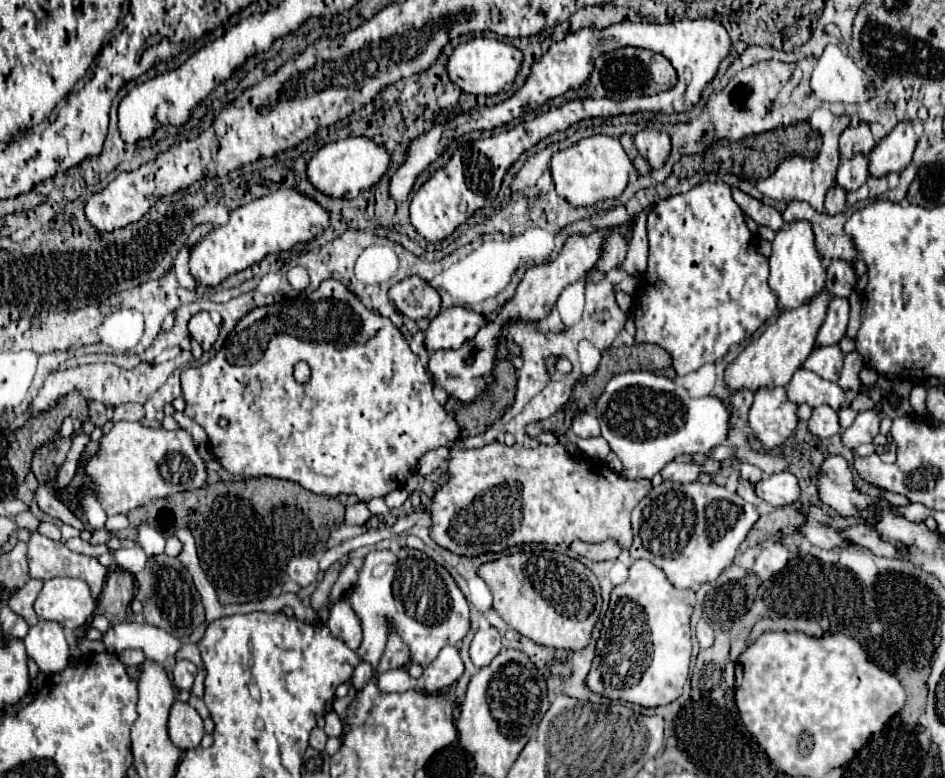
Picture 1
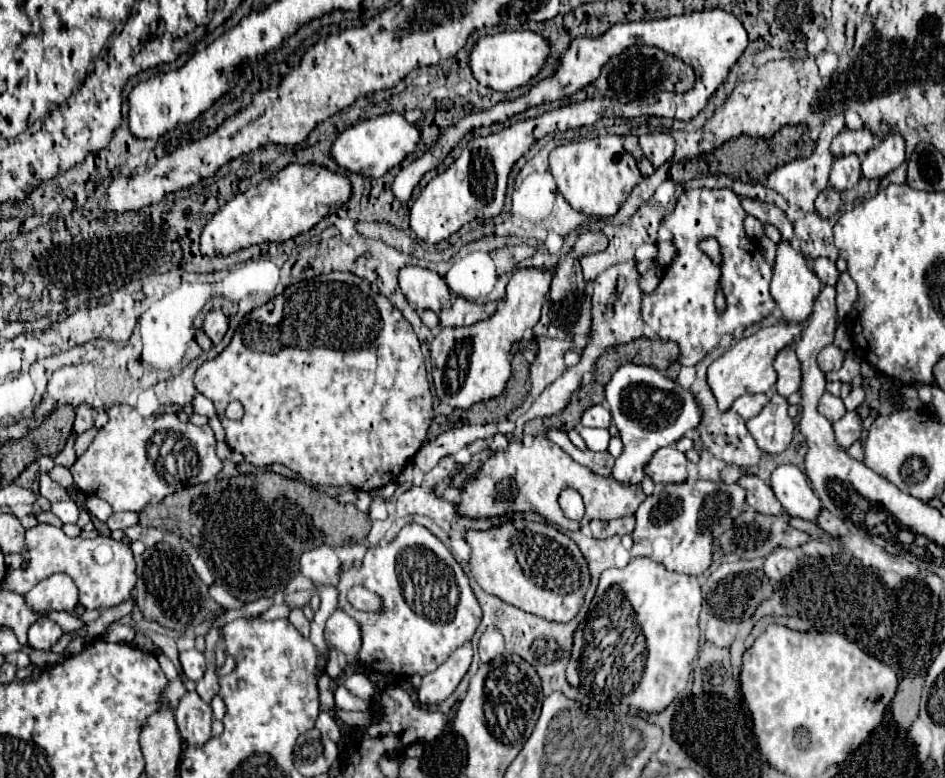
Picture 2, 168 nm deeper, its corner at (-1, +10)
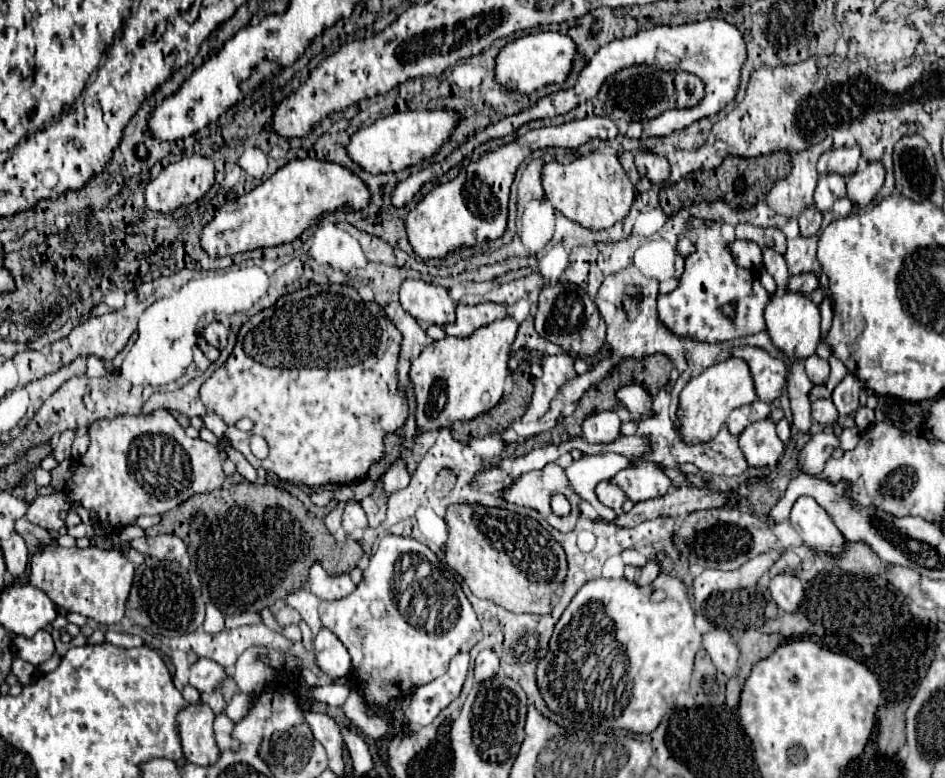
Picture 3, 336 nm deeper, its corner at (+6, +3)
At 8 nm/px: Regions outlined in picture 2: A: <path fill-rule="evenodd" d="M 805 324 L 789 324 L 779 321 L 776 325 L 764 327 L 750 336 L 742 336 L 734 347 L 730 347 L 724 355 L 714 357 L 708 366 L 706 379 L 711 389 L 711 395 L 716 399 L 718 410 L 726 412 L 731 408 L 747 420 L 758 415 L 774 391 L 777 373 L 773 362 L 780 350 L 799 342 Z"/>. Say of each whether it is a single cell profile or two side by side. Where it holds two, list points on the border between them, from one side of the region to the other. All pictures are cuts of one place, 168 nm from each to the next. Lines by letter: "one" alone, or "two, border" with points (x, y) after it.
A: two, border (769, 393), (742, 394), (731, 405), (732, 407)

